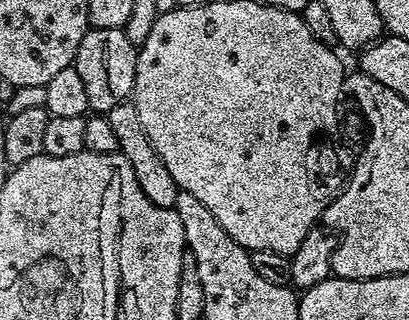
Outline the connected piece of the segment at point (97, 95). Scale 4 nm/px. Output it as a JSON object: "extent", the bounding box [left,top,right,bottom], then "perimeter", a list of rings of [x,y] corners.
{"extent":[72,28,138,114],"perimeter":[[[87,28],[84,39],[80,39],[80,47],[74,56],[72,67],[84,82],[84,91],[88,95],[90,109],[95,114],[109,113],[112,107],[116,107],[133,94],[137,62],[138,49],[128,39],[125,28]]]}

